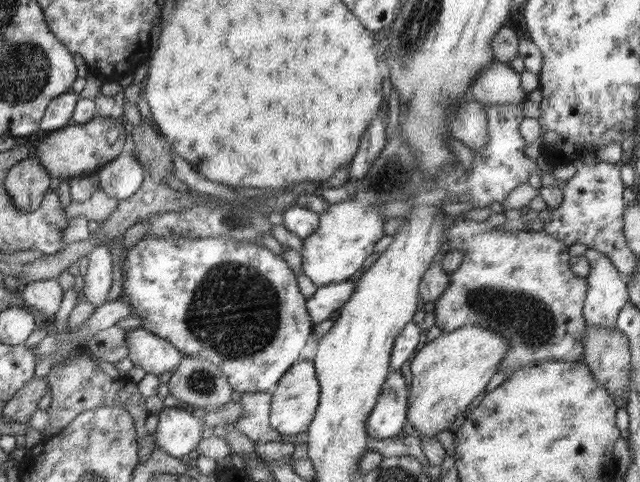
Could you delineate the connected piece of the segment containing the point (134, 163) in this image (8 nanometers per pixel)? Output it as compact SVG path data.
M120 154L112 162L102 166L95 173L100 188L112 198L122 201L132 196L147 177L146 170L138 158Z

